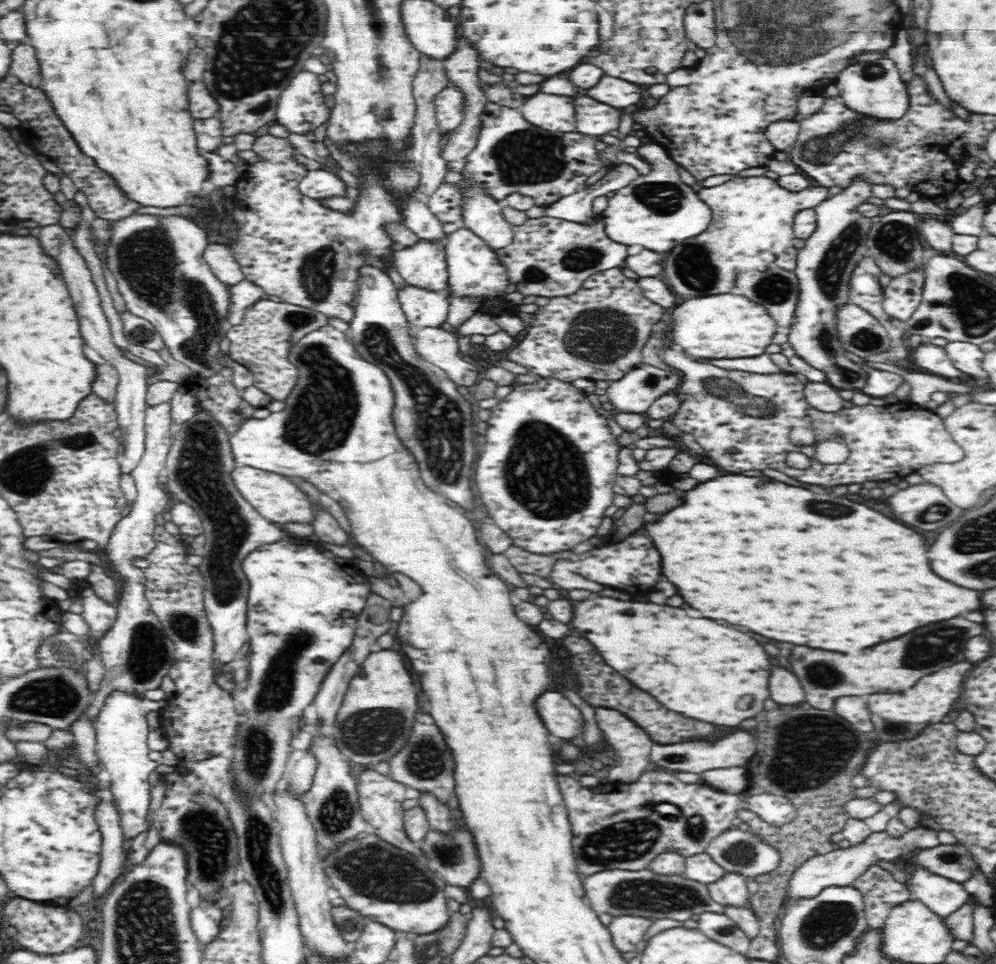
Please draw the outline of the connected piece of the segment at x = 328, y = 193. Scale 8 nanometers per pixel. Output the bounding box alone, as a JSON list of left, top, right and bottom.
[298,168,346,200]

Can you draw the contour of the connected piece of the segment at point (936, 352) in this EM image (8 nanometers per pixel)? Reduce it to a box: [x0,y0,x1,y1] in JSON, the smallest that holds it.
[912,343,967,381]

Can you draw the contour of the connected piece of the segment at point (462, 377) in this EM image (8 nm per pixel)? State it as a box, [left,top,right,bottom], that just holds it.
[413,328,482,389]

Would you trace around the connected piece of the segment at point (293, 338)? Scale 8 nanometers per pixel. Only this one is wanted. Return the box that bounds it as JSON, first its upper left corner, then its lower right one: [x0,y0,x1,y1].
[225,299,331,401]

